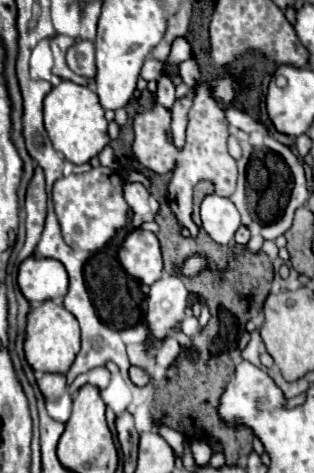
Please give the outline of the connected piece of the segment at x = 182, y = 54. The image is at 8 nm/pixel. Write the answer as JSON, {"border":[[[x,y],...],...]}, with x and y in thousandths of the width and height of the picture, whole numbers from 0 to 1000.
{"border":[[[567,76],[548,89],[548,110],[541,110],[529,135],[580,135],[586,127],[599,127],[599,118],[605,118],[605,93],[586,76]]]}

